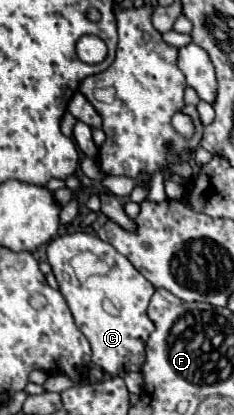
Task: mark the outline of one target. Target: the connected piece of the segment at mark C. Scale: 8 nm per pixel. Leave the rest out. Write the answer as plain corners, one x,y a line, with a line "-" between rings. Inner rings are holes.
85,231
67,233
67,235
59,235
59,237
51,239
49,247
47,247
47,261
59,283
59,291
65,297
65,301
73,313
75,325
81,329
81,333
91,343
91,351
93,351
91,361
109,375
141,371
141,367
145,363
145,345
149,339
149,331
155,329
153,321
147,315
147,305
155,293
155,287
119,251
117,251
117,277
111,277
107,273
107,275
89,277
81,283
71,267
71,259
77,253
81,253
83,249
91,251
95,257
107,261
107,265
111,265
111,271
113,271
115,247
111,243
101,241
97,235
91,235
-
105,299
109,299
117,307
119,315
111,315
105,309

